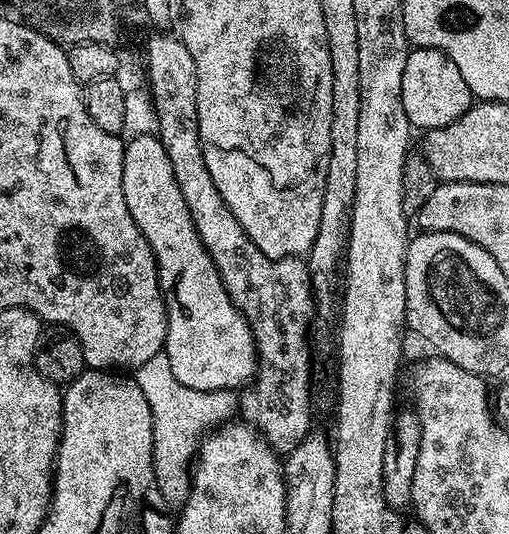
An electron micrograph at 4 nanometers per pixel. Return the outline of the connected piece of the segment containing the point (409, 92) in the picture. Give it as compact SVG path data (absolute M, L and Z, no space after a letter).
M414 48L408 54L408 62L402 64L404 86L404 114L408 114L411 125L415 129L429 130L448 126L470 109L472 97L468 90L468 82L464 82L460 70L456 70L456 62L452 62L443 52L435 48Z

